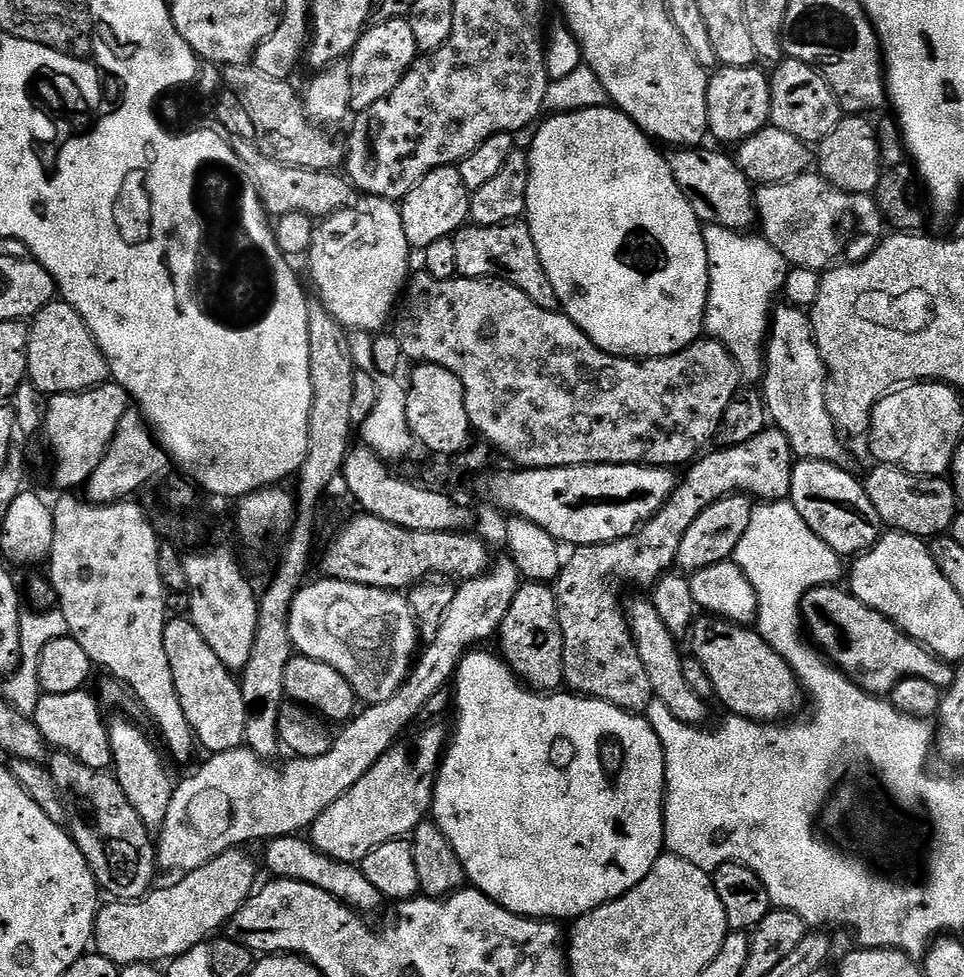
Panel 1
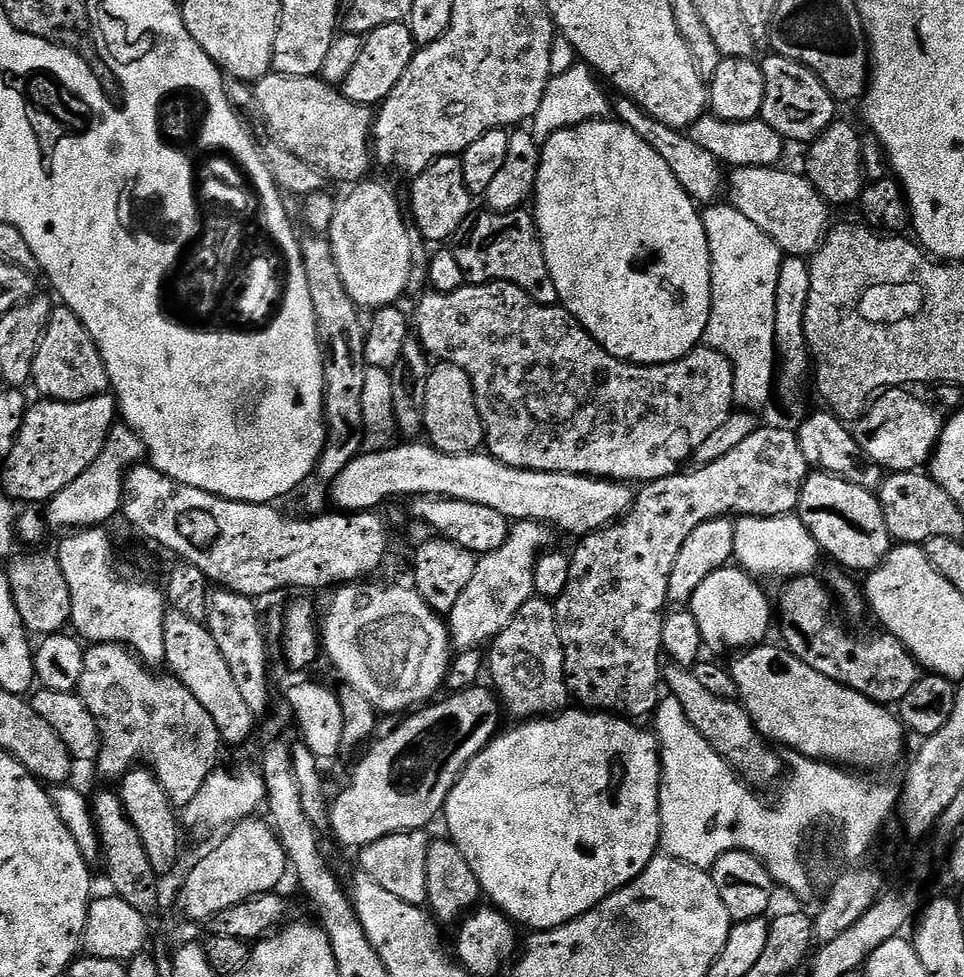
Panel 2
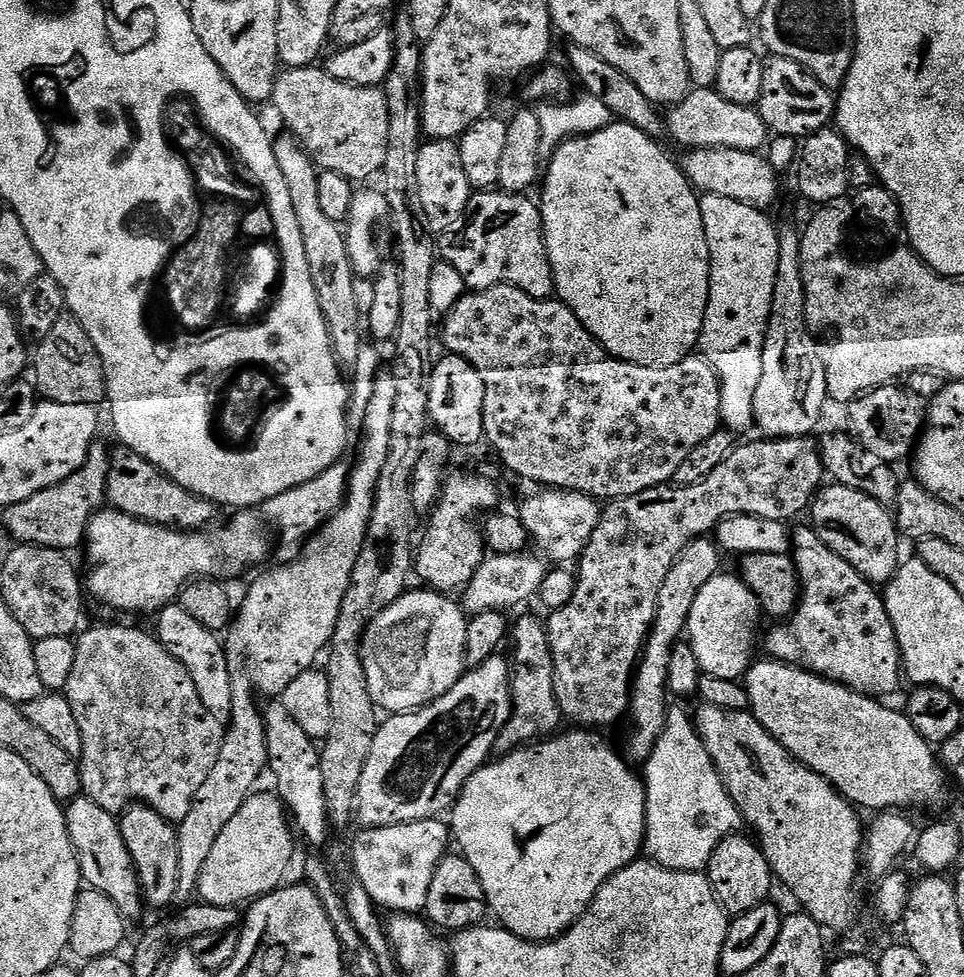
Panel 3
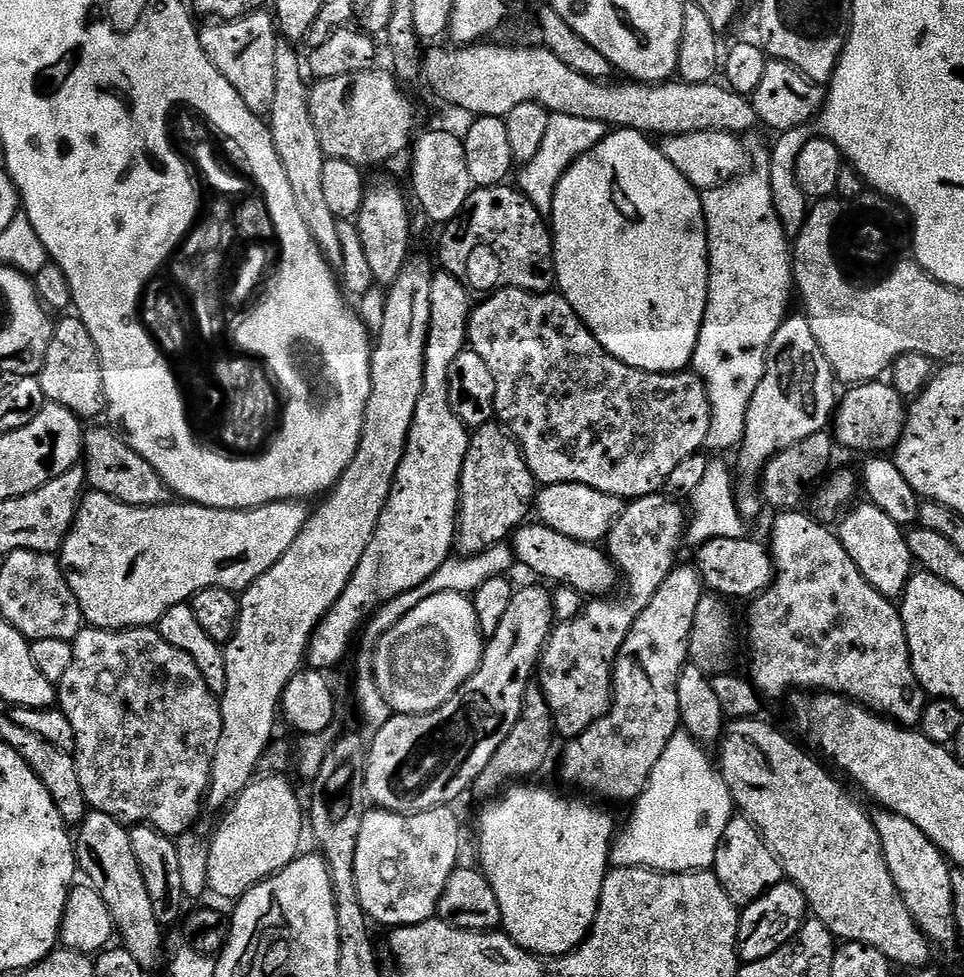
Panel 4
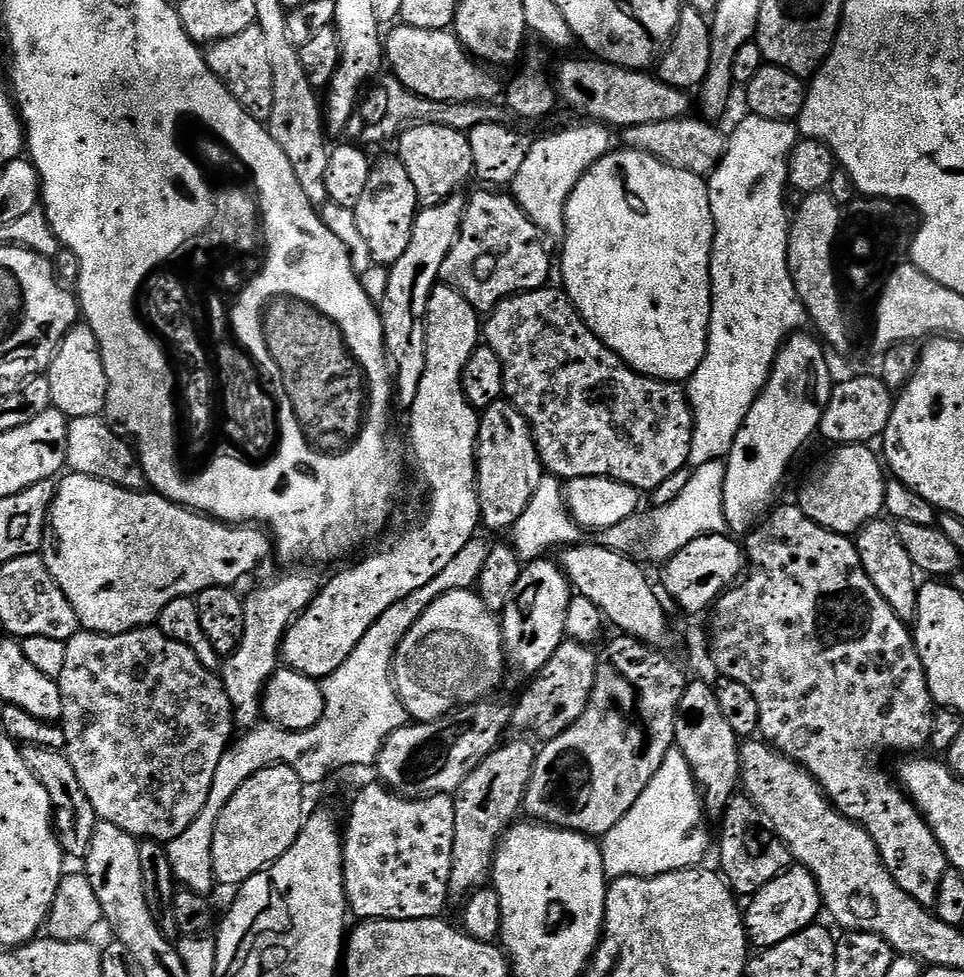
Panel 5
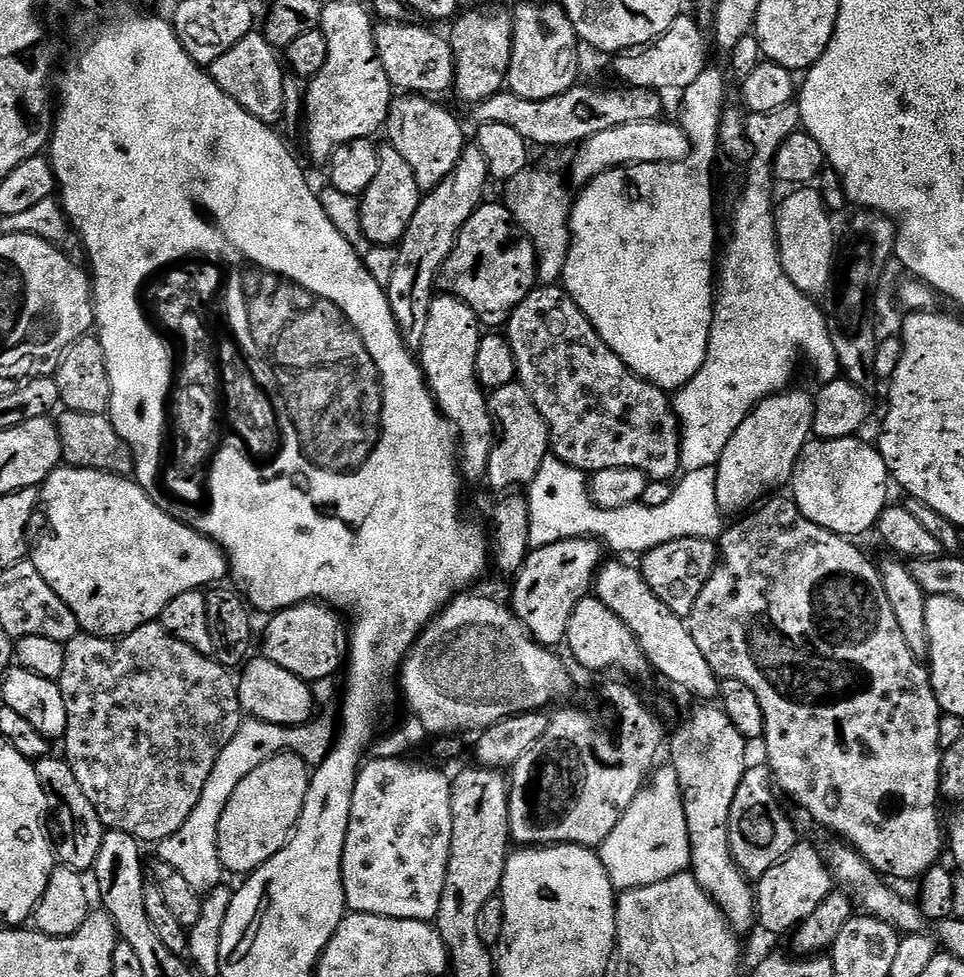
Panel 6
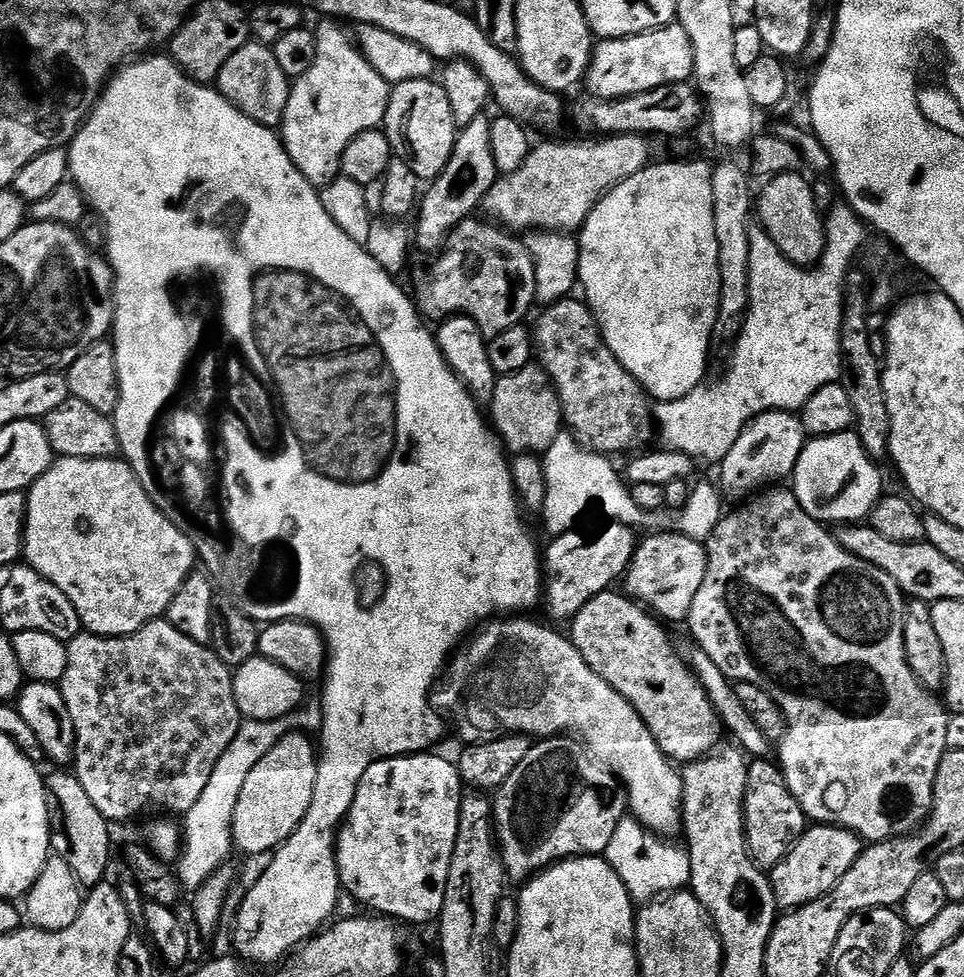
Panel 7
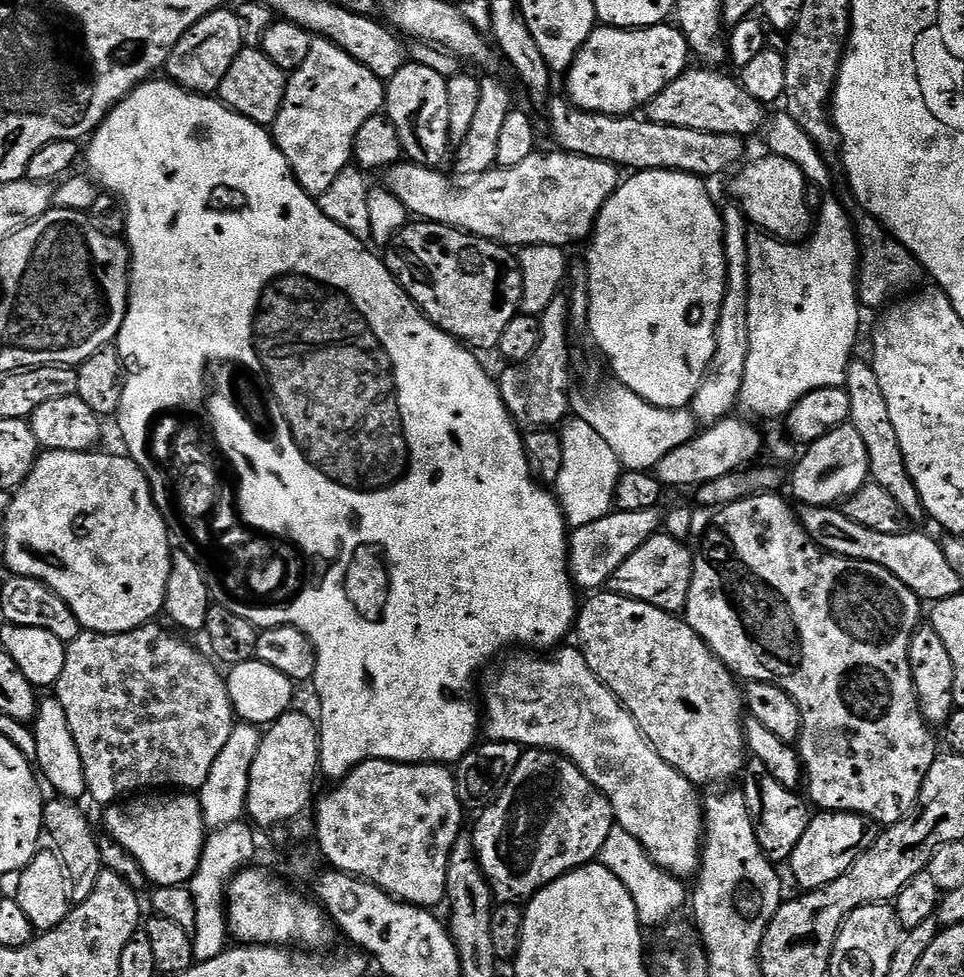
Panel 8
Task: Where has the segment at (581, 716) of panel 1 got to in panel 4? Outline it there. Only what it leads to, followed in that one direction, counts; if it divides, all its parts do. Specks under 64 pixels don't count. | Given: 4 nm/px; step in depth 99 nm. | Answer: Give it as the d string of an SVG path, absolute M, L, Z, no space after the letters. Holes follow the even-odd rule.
M532 782L509 787L503 794L495 797L491 802L485 803L481 808L484 809L480 812L480 861L478 864L498 898L500 922L504 935L510 937L519 948L533 952L536 956L545 958L565 956L567 952L576 951L592 929L592 923L600 909L602 886L610 871L610 841L618 832L618 827L616 828L615 822L612 821L611 814L603 812L600 808L595 808L592 804L587 804L584 800L567 800L566 797L559 796L558 793L551 792L548 788L535 788Z

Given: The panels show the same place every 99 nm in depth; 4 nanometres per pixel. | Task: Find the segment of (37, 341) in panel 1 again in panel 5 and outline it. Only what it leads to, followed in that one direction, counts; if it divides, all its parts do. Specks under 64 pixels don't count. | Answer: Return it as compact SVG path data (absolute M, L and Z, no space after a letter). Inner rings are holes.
M78 322L68 331L50 362L46 378L50 382L52 407L69 420L99 416L108 406L108 379L102 350L92 327Z

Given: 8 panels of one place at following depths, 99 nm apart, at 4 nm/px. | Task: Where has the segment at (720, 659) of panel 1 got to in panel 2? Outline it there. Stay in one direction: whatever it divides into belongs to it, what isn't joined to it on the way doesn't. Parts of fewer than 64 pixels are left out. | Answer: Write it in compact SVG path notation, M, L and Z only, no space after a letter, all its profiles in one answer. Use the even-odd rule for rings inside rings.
M757 646L741 651L735 657L736 660L730 664L730 671L734 682L736 683L736 695L739 703L743 704L748 711L749 718L752 719L752 725L759 730L760 735L769 742L777 740L780 744L785 744L797 756L805 756L811 760L827 760L830 764L839 764L841 766L851 766L856 770L872 770L868 768L888 768L891 764L896 764L904 756L904 736L906 737L906 729L899 715L891 707L875 704L870 698L866 698L862 694L858 694L854 690L850 690L846 686L842 686L838 682L834 682L830 678L826 678L826 674L818 674L818 670L806 666L806 662L802 662L802 658L794 658L794 654L790 654L788 649L783 646L777 648L768 648L769 646Z

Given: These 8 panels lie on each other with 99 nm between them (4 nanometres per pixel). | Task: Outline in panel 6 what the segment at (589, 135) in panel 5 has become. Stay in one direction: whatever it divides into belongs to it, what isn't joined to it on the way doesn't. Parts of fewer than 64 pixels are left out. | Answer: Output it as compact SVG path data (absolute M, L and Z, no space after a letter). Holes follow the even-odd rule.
M535 164L524 168L522 174L514 174L514 178L503 185L502 203L511 210L516 225L527 234L534 246L539 283L556 286L563 281L566 258L570 254L572 241L569 185L566 183L565 173L563 176L558 169L551 168L548 164Z

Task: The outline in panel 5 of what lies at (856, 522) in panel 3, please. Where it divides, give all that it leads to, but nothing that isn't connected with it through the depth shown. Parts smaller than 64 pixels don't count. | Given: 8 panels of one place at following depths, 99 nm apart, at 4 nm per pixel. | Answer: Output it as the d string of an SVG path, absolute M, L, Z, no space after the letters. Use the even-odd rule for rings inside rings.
M884 518L871 520L855 534L854 543L870 582L874 582L878 594L886 598L890 610L894 610L894 614L898 614L898 618L902 621L915 621L920 593L918 573L914 562L910 562L910 554L906 554L906 549L902 547L902 538L897 525Z

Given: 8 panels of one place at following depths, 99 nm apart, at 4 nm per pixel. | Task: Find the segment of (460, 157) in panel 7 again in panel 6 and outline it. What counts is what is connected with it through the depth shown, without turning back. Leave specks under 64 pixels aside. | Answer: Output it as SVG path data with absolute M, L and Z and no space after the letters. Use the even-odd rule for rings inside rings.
M475 146L465 147L462 158L458 158L458 166L454 166L451 174L421 199L409 228L399 240L397 265L386 291L404 343L413 350L419 349L422 338L426 338L426 322L430 318L430 306L438 288L440 269L448 261L462 226L466 226L485 199L484 191L488 184L490 177L482 150Z

